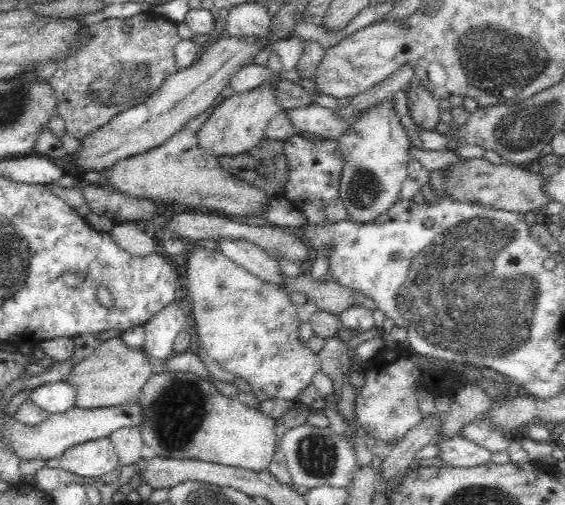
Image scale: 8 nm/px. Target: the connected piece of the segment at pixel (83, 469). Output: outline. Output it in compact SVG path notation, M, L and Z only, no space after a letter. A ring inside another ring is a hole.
M109 438L75 445L59 459L63 469L82 478L101 478L119 467L116 450Z

